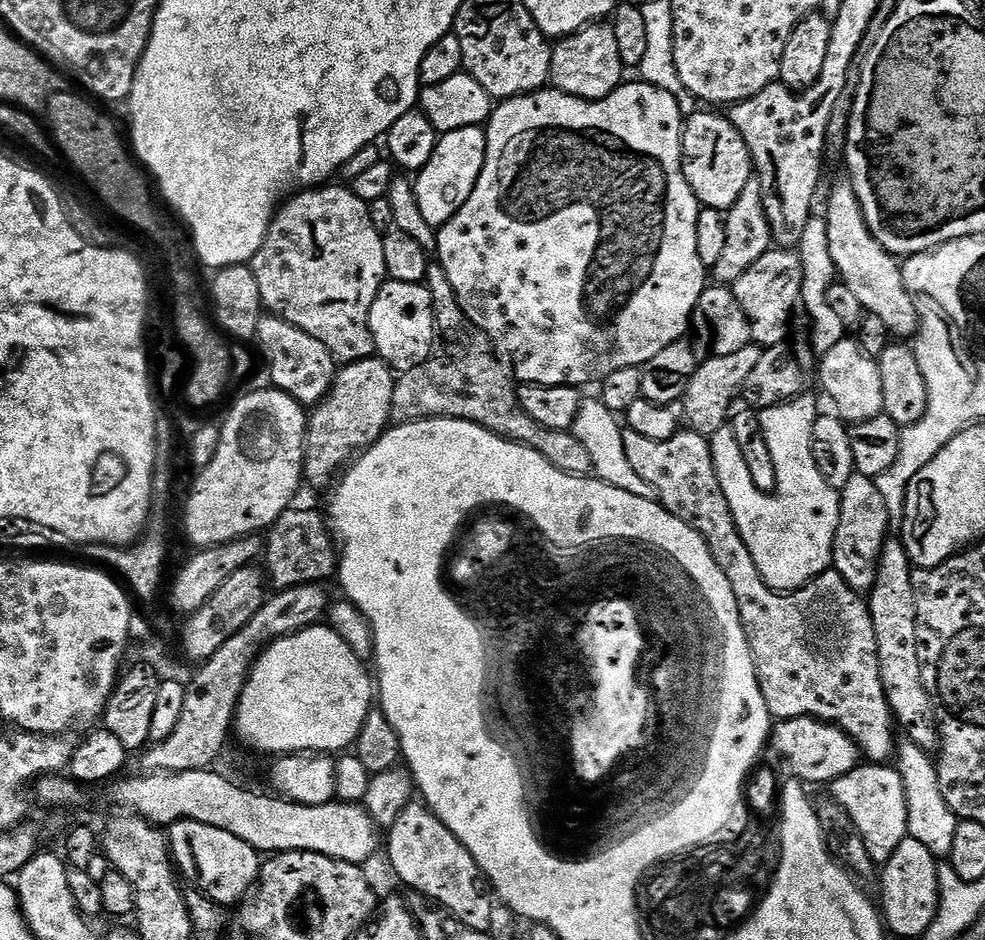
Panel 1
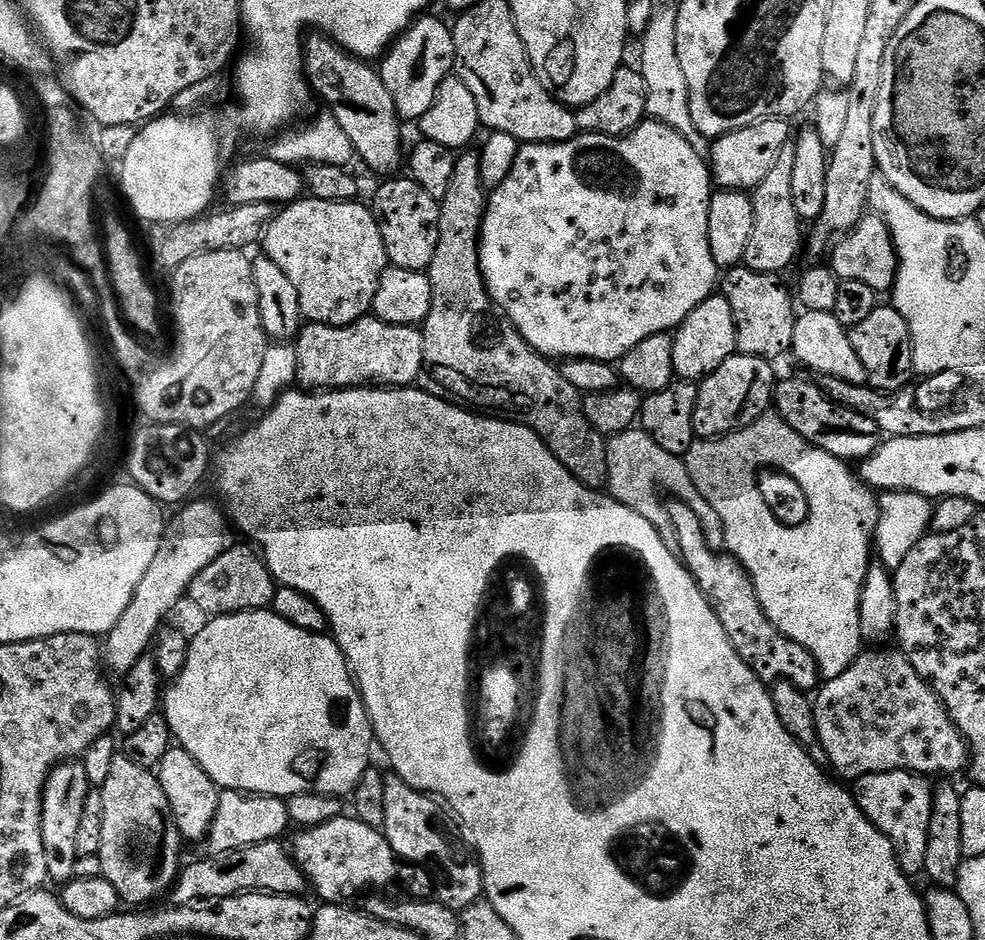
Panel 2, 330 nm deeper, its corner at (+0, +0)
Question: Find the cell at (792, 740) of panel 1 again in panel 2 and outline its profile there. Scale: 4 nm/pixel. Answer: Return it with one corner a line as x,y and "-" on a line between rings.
876,646
873,652
861,651
860,655
838,678
824,680
814,696
813,712
818,738
829,755
830,768
837,777
855,782
864,776
879,772
945,772
952,778
955,772
969,767
968,741
954,726
944,703
910,666
903,652
895,647

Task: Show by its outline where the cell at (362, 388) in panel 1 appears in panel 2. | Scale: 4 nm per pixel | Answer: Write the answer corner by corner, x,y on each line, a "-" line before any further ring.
374,314
335,328
305,323
294,340
296,384
314,392
342,388
406,388
415,385
424,369
424,334
411,324
391,324

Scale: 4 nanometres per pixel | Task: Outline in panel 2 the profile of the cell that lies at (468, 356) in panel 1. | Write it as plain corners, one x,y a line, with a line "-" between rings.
464,150
457,155
456,165
454,166
454,178
450,178
450,190
446,190
446,198
440,201
440,233
438,234
438,246
434,250
434,258
430,266
426,269
432,287
432,305
430,314
424,320
422,331
424,334
424,369
420,372
418,381
419,387
431,396
438,397
439,400
449,401
457,406
467,406
472,410
483,410
488,414
499,414
515,423
521,424
523,428
530,429
534,435
566,466
566,470
578,482
582,482
588,488
597,490
603,489
608,483
608,446
605,437
601,436
597,428
586,418
584,413
584,401
580,389
575,388
566,378
562,378
559,367
549,357
541,356
531,348
520,336
520,331
508,321
507,316
496,307
492,301
492,295
484,287
484,276
480,273
480,221
484,216
484,205
486,203
486,189
482,182
480,173
480,158
475,151

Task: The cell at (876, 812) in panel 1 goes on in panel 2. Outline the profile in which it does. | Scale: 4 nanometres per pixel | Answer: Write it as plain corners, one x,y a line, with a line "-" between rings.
879,772
855,781
856,805
883,836
892,841
900,869
909,878
919,877
926,862
926,842
930,834
933,785
915,772

